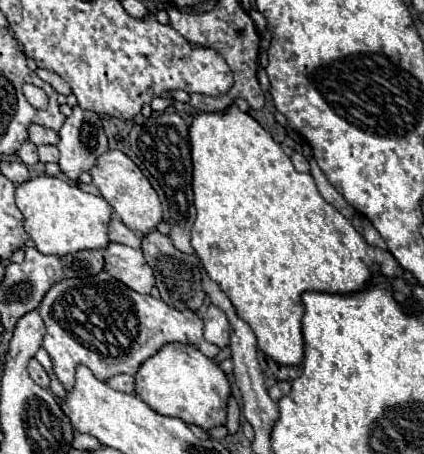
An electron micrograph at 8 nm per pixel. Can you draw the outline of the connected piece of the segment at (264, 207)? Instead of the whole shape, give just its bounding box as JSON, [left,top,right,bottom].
[190,105,404,365]

